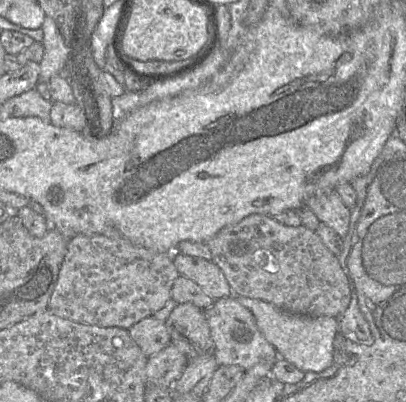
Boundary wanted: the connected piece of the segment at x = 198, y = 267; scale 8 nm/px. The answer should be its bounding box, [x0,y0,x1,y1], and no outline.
[173,252,233,300]

